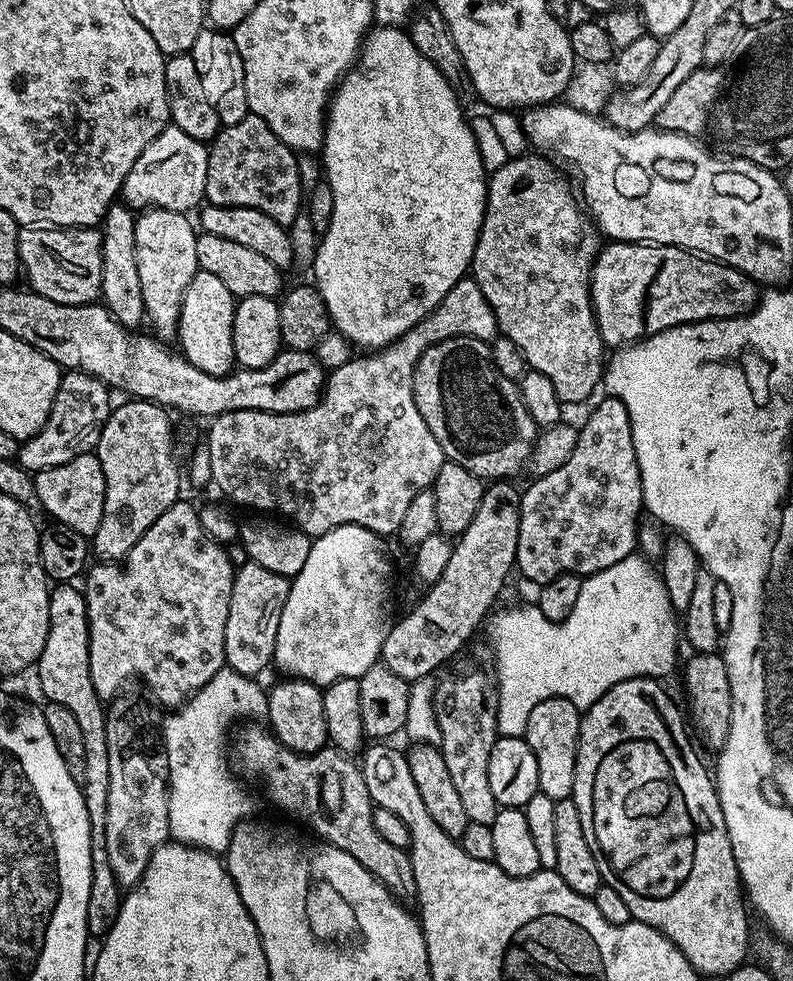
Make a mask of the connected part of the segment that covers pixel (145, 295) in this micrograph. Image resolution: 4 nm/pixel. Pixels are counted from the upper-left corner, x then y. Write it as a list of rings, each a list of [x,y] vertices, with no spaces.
[[[149,208],[136,216],[134,242],[138,254],[138,282],[142,282],[142,298],[147,319],[157,328],[159,339],[171,341],[178,328],[180,303],[186,286],[198,270],[196,262],[197,229],[183,212],[165,208]]]

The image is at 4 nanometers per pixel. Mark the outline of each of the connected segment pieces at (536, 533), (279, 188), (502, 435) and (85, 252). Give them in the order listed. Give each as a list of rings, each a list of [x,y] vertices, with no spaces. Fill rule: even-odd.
[[[604,398],[589,414],[584,428],[582,424],[579,429],[574,454],[570,454],[558,470],[550,470],[535,478],[537,480],[528,489],[523,489],[520,498],[516,568],[526,579],[533,580],[536,586],[543,586],[568,573],[581,578],[593,576],[637,551],[636,523],[640,520],[644,495],[630,414],[621,400]]]
[[[247,115],[234,125],[221,127],[215,140],[211,141],[208,149],[208,169],[206,170],[206,190],[204,195],[208,204],[230,206],[231,208],[253,208],[262,210],[274,222],[292,226],[296,219],[301,219],[302,205],[306,200],[306,188],[300,185],[300,164],[297,153],[283,144],[262,122],[262,118]]]
[[[455,336],[454,338],[446,338],[439,340],[434,346],[430,346],[426,350],[426,354],[420,356],[420,361],[416,363],[414,370],[414,396],[416,405],[422,414],[422,418],[426,418],[426,424],[430,426],[430,432],[434,434],[434,438],[438,438],[438,444],[442,446],[445,457],[451,463],[458,466],[466,466],[466,470],[470,470],[470,474],[480,477],[485,482],[495,482],[505,478],[516,478],[520,471],[524,468],[524,463],[531,461],[534,456],[534,445],[538,435],[538,425],[534,418],[531,417],[530,410],[527,409],[526,402],[523,401],[523,394],[517,381],[506,378],[504,374],[495,366],[492,360],[492,349],[485,341],[476,340],[473,336]]]
[[[20,228],[16,251],[31,291],[63,305],[86,305],[100,297],[102,284],[101,231],[96,228]]]

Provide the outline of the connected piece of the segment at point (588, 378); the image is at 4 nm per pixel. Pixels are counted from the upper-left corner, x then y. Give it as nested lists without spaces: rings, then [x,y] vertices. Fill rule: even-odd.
[[[525,154],[504,163],[508,164],[488,176],[488,201],[470,276],[478,282],[482,294],[486,294],[499,331],[514,342],[524,355],[527,367],[550,378],[557,397],[565,405],[580,404],[596,387],[601,387],[606,371],[606,344],[600,338],[596,313],[592,310],[589,261],[584,261],[576,253],[576,244],[568,237],[568,232],[588,236],[593,225],[584,224],[585,213],[581,205],[578,200],[576,205],[563,174],[551,159],[540,154]]]

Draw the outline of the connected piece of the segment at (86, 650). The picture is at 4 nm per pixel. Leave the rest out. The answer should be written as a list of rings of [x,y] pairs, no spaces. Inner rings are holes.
[[[60,582],[51,589],[50,622],[46,634],[46,646],[42,646],[40,659],[34,665],[34,673],[40,679],[40,692],[45,701],[61,704],[74,714],[86,745],[86,778],[82,785],[86,814],[92,823],[92,881],[90,902],[86,906],[86,926],[92,938],[103,938],[118,918],[122,890],[110,870],[110,858],[106,858],[106,802],[110,798],[110,754],[106,746],[106,708],[90,682],[90,634],[88,611],[83,591],[68,582]]]

